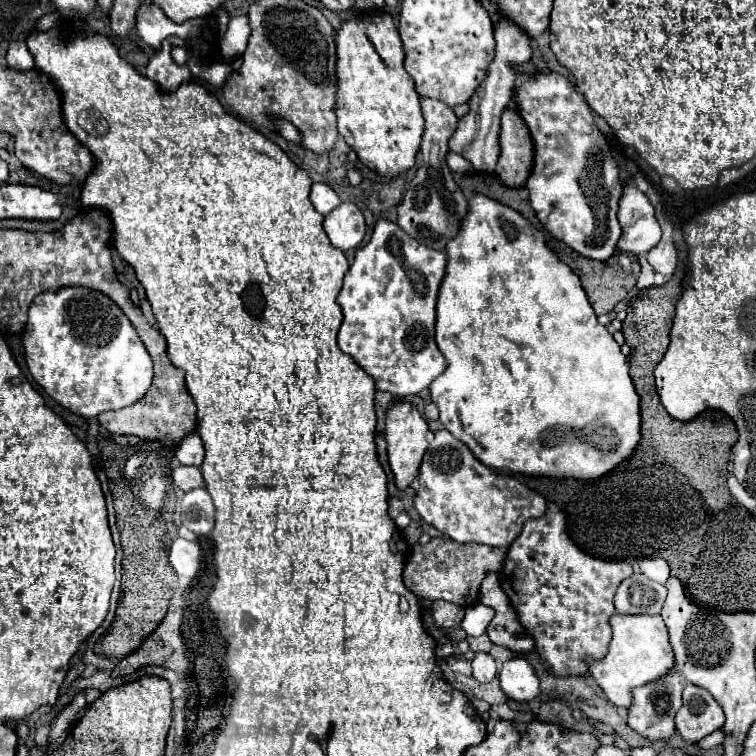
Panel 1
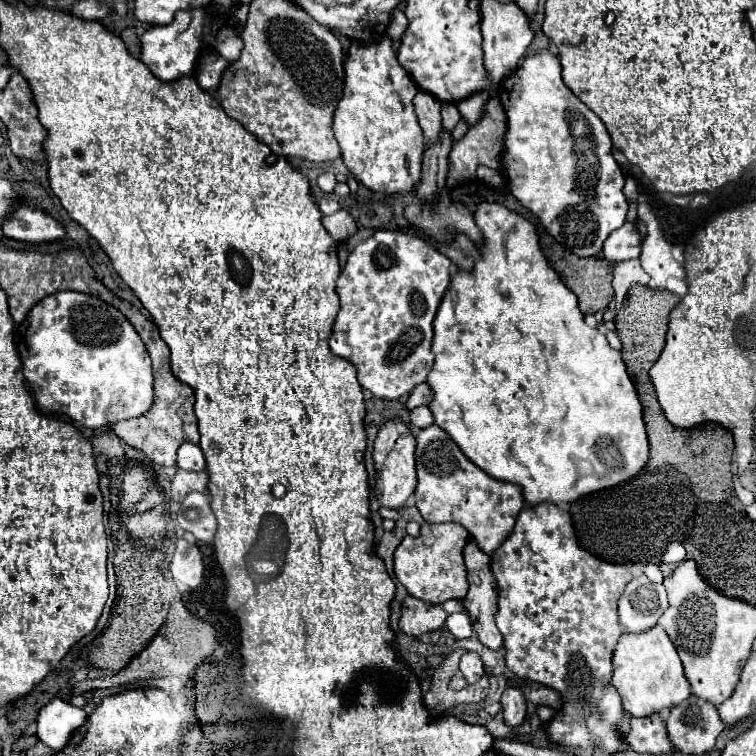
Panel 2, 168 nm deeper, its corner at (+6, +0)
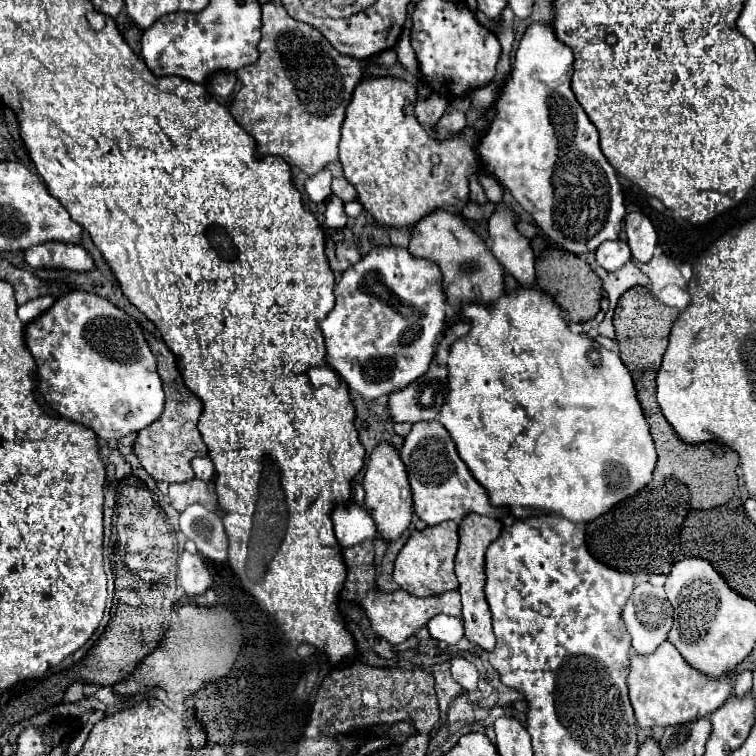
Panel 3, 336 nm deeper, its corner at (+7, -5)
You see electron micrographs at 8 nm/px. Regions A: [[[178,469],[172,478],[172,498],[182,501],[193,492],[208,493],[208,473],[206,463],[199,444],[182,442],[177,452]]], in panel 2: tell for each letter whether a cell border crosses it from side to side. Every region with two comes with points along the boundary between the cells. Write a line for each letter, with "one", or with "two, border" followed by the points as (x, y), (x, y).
A: two, border (178, 468), (191, 470), (204, 471)

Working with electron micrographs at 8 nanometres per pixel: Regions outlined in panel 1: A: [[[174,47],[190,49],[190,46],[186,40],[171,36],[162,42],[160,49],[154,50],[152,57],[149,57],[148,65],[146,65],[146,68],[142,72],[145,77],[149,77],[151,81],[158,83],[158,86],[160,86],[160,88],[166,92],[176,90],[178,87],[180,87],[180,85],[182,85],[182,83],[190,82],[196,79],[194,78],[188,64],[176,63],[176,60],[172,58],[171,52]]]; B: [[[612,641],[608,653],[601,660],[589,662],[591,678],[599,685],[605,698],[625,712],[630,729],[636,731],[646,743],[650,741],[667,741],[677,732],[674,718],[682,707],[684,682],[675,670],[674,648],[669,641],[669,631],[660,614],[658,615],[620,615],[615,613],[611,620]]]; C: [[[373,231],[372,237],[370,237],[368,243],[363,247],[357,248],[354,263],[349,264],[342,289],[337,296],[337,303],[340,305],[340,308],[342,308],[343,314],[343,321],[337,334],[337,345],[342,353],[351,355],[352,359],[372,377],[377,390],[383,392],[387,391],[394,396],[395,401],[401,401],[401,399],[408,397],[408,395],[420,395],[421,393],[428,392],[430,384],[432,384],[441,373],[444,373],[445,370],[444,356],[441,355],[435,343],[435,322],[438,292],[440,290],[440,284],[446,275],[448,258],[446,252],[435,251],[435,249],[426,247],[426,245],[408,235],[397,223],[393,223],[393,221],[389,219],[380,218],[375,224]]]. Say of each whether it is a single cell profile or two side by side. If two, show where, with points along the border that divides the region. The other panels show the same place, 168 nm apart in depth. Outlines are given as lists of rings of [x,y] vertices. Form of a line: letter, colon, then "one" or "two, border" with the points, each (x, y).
A: one
B: two, border (674, 670), (657, 681), (639, 686), (633, 692), (631, 704), (625, 712)
C: one

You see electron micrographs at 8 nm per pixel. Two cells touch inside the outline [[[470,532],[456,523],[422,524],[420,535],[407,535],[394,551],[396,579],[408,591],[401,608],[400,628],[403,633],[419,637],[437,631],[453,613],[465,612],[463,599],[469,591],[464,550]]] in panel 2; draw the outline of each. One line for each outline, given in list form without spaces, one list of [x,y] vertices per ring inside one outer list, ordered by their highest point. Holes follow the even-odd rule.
[[[422,524],[418,537],[406,534],[394,551],[396,579],[412,597],[425,603],[463,600],[469,591],[464,550],[470,538],[470,532],[460,524]]]
[[[409,594],[403,601],[399,625],[404,634],[414,637],[440,630],[450,615],[465,612],[463,600],[425,603]]]

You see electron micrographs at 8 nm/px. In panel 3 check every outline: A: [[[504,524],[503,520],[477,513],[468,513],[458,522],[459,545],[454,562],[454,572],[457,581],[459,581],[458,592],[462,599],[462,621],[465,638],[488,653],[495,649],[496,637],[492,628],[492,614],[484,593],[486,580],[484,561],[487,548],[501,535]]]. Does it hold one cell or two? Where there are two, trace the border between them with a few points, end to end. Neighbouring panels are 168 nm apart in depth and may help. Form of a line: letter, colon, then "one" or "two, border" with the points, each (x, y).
A: one

